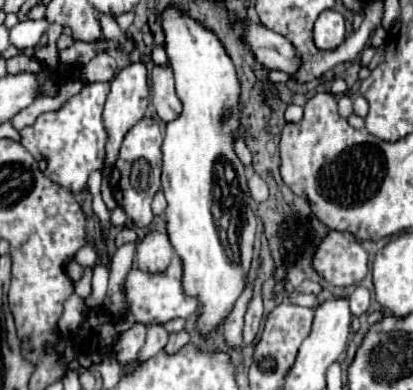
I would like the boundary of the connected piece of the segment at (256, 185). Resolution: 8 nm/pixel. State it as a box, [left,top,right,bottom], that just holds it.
[248,174,269,203]

